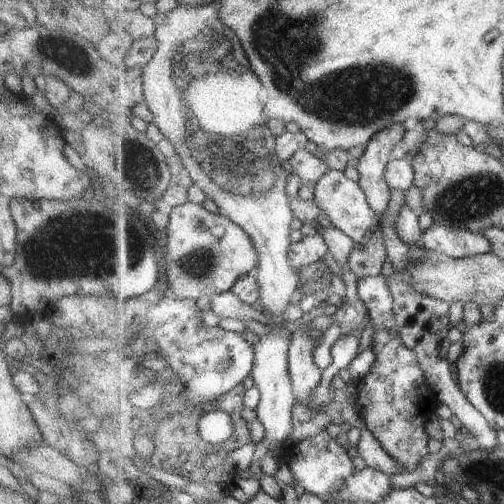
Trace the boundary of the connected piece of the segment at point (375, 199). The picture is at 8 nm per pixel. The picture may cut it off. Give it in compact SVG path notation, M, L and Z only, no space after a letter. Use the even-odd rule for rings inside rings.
M405 121L399 122L377 132L366 145L356 166L359 171L358 183L366 192L371 208L381 220L391 204L391 188L385 180L385 170L393 159L391 152L395 146L403 143L403 136L410 124Z

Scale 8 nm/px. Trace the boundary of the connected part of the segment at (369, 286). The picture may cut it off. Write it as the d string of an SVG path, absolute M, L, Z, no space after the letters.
M383 273L375 277L363 278L357 286L359 301L367 308L374 329L381 330L385 322L395 316L395 298L387 286Z

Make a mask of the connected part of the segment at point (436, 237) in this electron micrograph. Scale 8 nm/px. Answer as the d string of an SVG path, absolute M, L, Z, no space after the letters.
M437 223L423 232L421 246L456 259L492 252L492 244L485 235Z

